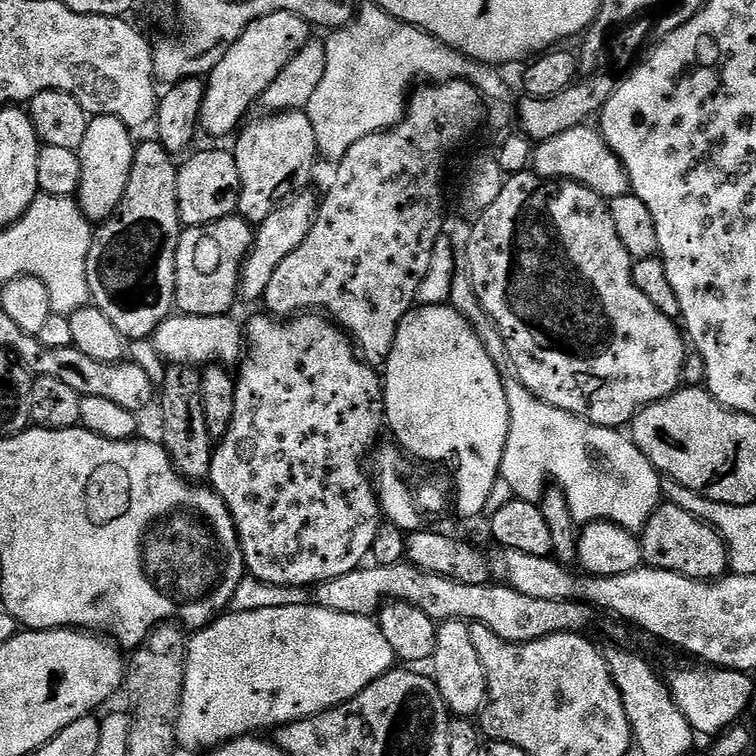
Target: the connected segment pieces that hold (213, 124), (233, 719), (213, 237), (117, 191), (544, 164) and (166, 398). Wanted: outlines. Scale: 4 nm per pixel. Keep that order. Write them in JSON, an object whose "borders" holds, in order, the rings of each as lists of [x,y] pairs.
{"borders":[[[[289,12],[266,14],[266,18],[258,18],[258,22],[250,22],[250,26],[246,26],[246,30],[238,38],[238,42],[234,42],[234,46],[230,46],[230,50],[226,50],[222,62],[218,62],[218,66],[214,66],[214,70],[209,72],[206,77],[199,131],[203,135],[205,132],[208,136],[230,135],[229,137],[231,137],[245,123],[244,115],[251,110],[252,104],[254,108],[261,94],[266,90],[266,86],[270,86],[270,82],[274,82],[274,78],[278,78],[278,74],[282,74],[286,62],[290,62],[290,58],[294,58],[297,50],[308,44],[310,39],[308,32],[310,32],[310,26],[306,21],[298,14]]],[[[277,603],[276,607],[268,609],[250,610],[249,612],[229,611],[216,617],[212,623],[199,629],[196,637],[188,640],[188,661],[184,667],[184,685],[182,686],[182,698],[180,699],[180,718],[176,721],[176,742],[181,749],[188,752],[204,752],[221,748],[222,745],[236,740],[239,736],[260,734],[263,728],[275,730],[284,727],[285,724],[293,724],[299,720],[305,720],[311,716],[321,716],[326,710],[336,708],[340,704],[346,704],[370,682],[382,678],[385,674],[393,671],[397,663],[394,650],[390,650],[390,642],[382,635],[379,623],[371,616],[359,616],[358,614],[338,614],[334,610],[326,610],[315,603],[309,604],[284,604]]],[[[233,214],[197,228],[185,227],[176,251],[176,303],[185,316],[227,316],[240,291],[240,268],[252,249],[253,225]]],[[[93,116],[89,119],[86,138],[82,138],[82,146],[78,149],[80,158],[78,203],[82,214],[93,225],[99,226],[109,220],[114,210],[118,210],[118,202],[122,202],[126,194],[126,182],[130,182],[137,146],[137,141],[132,140],[132,136],[133,129],[127,128],[122,121],[113,116]]],[[[590,127],[566,130],[557,137],[537,143],[532,153],[531,171],[544,180],[572,180],[575,184],[581,184],[598,193],[609,202],[619,196],[629,195],[628,175],[619,158],[608,148],[608,143],[599,131]]],[[[172,366],[164,376],[164,385],[158,388],[158,404],[160,400],[160,420],[164,423],[162,443],[168,451],[176,471],[189,482],[204,482],[208,480],[208,471],[212,465],[214,441],[206,430],[206,416],[202,414],[202,394],[200,393],[200,372],[192,366]]]]}

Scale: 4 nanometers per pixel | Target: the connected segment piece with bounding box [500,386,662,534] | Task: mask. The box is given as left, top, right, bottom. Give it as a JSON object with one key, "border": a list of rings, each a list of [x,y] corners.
{"border":[[[527,386],[506,387],[506,402],[510,406],[510,430],[502,450],[500,479],[513,479],[513,460],[524,468],[526,487],[543,489],[551,482],[564,491],[577,525],[606,520],[633,534],[643,529],[662,503],[662,476],[632,439],[623,431],[603,428],[550,406]]]}

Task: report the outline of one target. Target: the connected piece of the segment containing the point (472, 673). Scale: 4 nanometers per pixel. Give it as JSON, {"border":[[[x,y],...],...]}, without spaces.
{"border":[[[446,620],[437,627],[436,650],[432,653],[430,667],[436,688],[453,717],[472,718],[483,709],[488,698],[488,679],[482,658],[478,658],[478,650],[474,650],[470,627],[465,621]]]}

